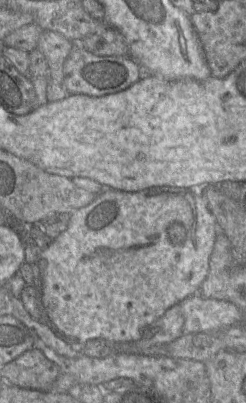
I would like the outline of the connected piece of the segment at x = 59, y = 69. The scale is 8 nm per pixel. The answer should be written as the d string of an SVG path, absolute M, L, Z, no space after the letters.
M47 30L41 34L36 48L48 62L48 78L61 84L64 78L64 62L73 48L73 42L60 33Z

